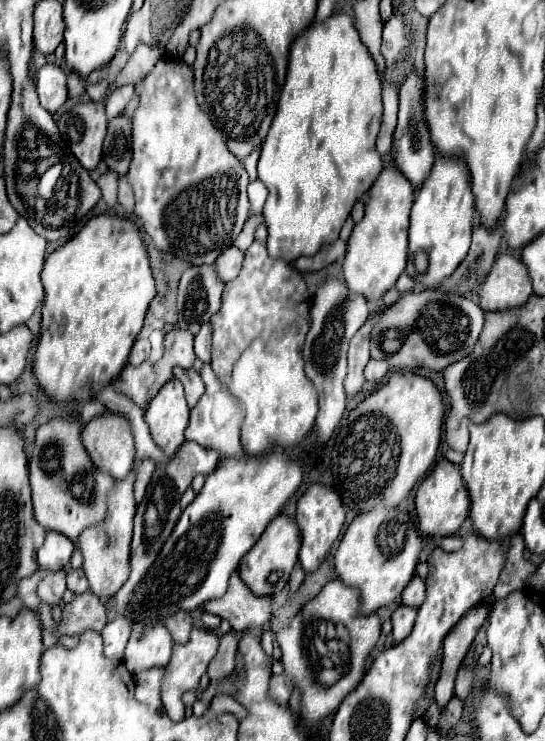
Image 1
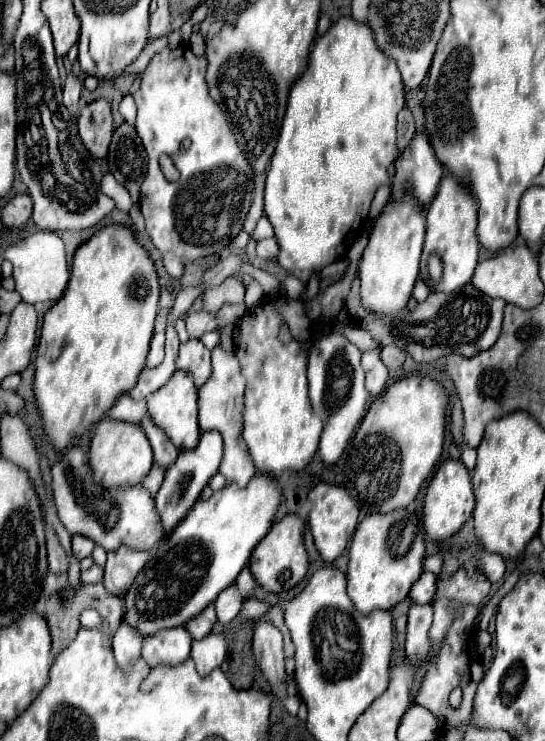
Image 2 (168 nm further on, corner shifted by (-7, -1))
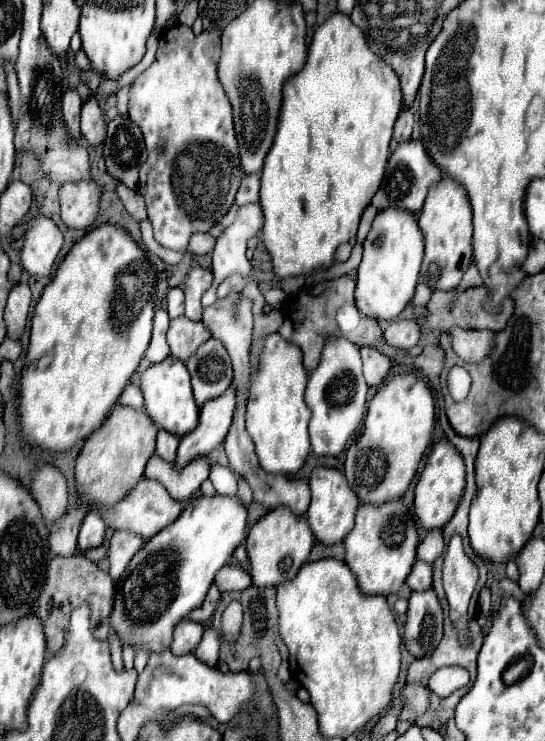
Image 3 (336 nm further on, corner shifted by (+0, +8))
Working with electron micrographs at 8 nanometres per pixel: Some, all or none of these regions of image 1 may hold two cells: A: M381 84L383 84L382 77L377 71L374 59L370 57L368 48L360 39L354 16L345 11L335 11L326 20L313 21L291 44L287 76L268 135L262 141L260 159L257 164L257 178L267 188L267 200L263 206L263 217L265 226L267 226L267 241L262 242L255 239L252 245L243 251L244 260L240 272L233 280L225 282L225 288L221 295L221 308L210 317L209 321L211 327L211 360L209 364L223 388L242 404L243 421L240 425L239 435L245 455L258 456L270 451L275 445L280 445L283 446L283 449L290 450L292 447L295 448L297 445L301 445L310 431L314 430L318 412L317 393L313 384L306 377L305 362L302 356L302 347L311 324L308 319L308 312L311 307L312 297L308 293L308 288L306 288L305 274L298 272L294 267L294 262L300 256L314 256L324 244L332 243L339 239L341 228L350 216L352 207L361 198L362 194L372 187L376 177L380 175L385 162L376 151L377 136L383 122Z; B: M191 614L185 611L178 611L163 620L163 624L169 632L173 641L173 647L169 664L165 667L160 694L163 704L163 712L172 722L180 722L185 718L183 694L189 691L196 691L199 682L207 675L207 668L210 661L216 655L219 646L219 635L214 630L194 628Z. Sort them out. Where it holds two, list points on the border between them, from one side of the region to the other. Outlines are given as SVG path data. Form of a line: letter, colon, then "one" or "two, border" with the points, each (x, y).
A: two, border (265, 242), (266, 250), (271, 255), (293, 263)
B: two, border (192, 626), (188, 639), (183, 644), (173, 645)

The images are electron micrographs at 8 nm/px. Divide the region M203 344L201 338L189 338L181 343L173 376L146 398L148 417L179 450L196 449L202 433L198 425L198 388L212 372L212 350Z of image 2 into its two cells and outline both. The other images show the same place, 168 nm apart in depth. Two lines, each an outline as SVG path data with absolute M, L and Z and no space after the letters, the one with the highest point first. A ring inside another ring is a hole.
M189 338L180 344L175 360L176 370L185 370L192 375L198 388L206 383L212 372L212 350L203 344L201 338Z
M176 370L173 376L146 398L148 417L179 450L196 449L202 431L198 425L198 387L185 370Z

